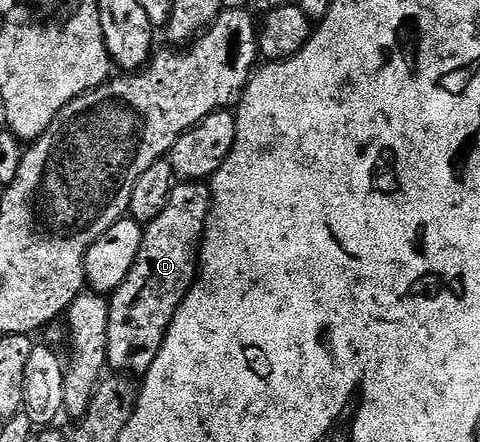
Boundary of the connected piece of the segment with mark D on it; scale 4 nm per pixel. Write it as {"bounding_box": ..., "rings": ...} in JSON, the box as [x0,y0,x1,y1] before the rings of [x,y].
{"bounding_box":[106,181,212,375],"rings":[[[201,181],[175,184],[168,207],[145,226],[140,255],[128,279],[109,298],[106,364],[118,375],[145,375],[156,363],[176,311],[198,280],[202,236],[212,204],[212,189]]]}

